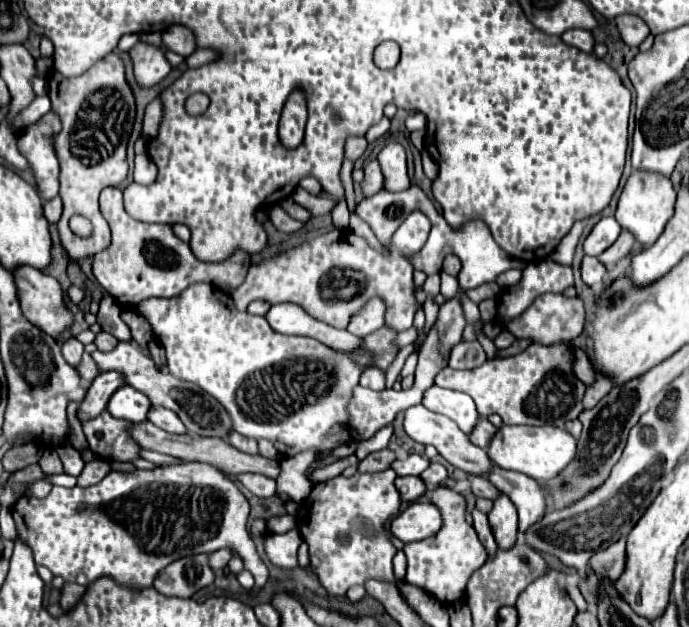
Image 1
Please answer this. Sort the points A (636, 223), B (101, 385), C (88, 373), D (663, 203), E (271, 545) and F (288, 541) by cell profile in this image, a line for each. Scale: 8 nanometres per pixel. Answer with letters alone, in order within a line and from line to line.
A D
B
C
E F

